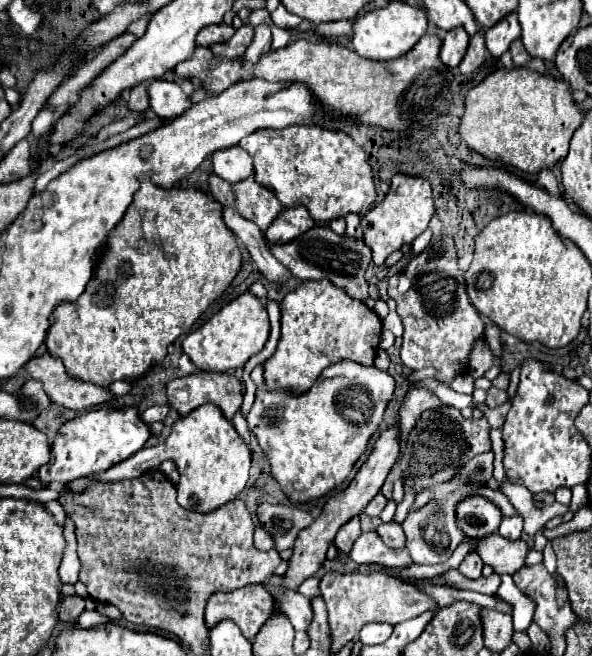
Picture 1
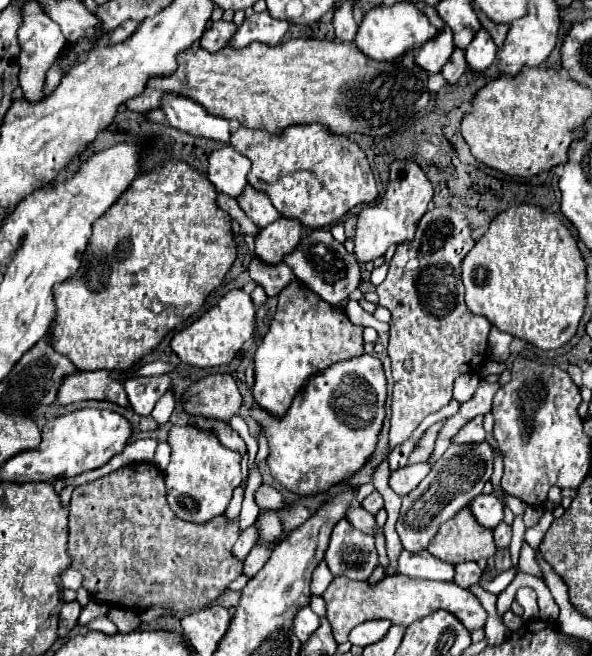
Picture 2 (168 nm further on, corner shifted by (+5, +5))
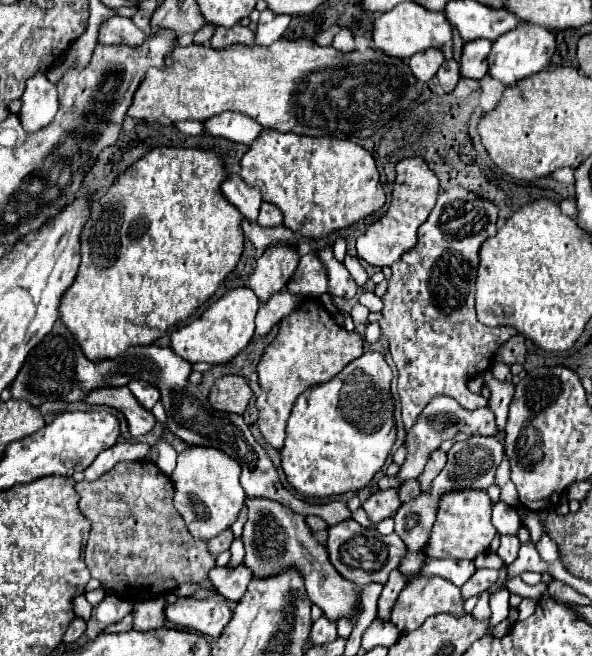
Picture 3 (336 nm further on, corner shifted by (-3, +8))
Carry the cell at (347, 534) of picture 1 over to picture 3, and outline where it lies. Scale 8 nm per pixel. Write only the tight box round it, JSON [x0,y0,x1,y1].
[327,520,407,586]

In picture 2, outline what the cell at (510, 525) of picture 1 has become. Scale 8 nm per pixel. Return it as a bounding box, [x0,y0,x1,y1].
[493,521,511,549]

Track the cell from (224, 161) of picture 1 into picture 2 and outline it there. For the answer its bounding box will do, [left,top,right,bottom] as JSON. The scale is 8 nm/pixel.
[207,145,251,197]

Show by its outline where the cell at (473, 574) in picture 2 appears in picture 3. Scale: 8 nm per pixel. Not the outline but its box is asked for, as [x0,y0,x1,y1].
[461,568,499,600]

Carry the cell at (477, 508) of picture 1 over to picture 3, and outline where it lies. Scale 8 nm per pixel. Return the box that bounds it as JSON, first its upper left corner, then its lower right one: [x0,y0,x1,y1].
[493,502,521,534]

